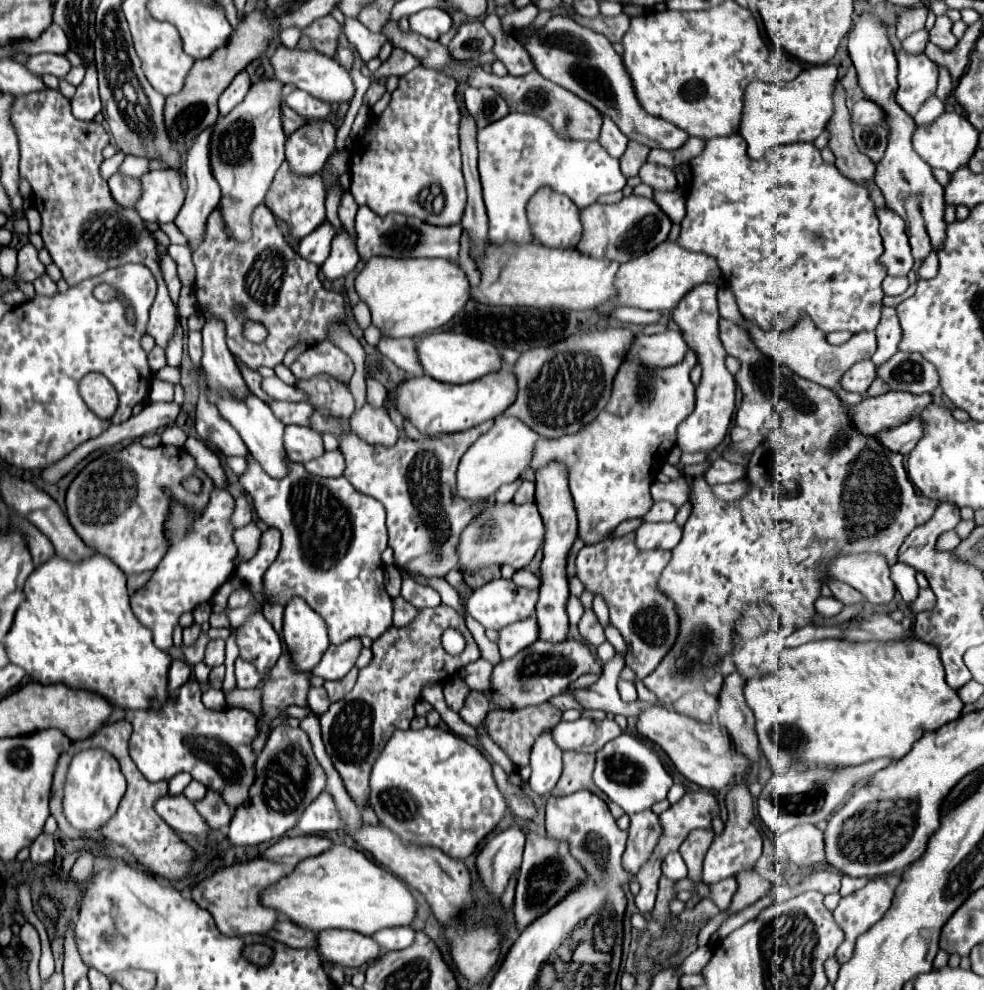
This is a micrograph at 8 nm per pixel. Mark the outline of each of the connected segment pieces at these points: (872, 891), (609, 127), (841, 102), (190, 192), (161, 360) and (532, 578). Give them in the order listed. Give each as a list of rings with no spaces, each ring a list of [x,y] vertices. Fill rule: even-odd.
[[[885,874],[885,876],[877,876],[877,878],[871,878],[867,882],[867,886],[863,886],[861,890],[849,894],[849,896],[843,896],[837,904],[837,908],[833,910],[833,916],[835,916],[835,922],[841,926],[841,930],[845,932],[845,942],[837,948],[837,960],[843,964],[847,962],[853,952],[855,952],[855,942],[857,938],[867,932],[873,924],[877,924],[881,920],[881,916],[885,916],[885,912],[889,910],[891,906],[891,900],[893,900],[893,894],[895,894],[895,888],[901,884],[901,874]]]
[[[603,116],[603,128],[601,128],[601,136],[599,136],[599,142],[601,146],[615,158],[621,158],[621,154],[625,152],[625,146],[627,146],[627,136],[617,128],[617,124],[609,118],[609,116]]]
[[[837,84],[835,88],[835,114],[833,114],[833,120],[829,122],[829,128],[831,132],[831,140],[829,140],[829,148],[831,152],[835,154],[837,162],[837,170],[861,184],[861,186],[867,186],[867,184],[875,184],[875,170],[877,166],[857,150],[857,146],[853,144],[853,138],[851,138],[851,116],[849,116],[849,110],[845,106],[845,90],[841,88],[841,84]]]
[[[209,130],[201,132],[201,136],[197,136],[195,144],[189,150],[187,162],[185,162],[185,178],[187,178],[187,198],[185,204],[181,208],[181,212],[175,218],[177,228],[187,236],[189,240],[189,248],[195,250],[205,236],[205,226],[207,226],[207,218],[209,214],[217,208],[217,200],[221,198],[221,190],[219,184],[213,180],[213,174],[209,172],[209,156],[207,156],[207,146],[209,146]]]
[[[155,346],[155,348],[149,352],[149,364],[151,364],[151,370],[153,370],[153,372],[157,372],[159,368],[163,368],[163,366],[165,366],[165,352]]]
[[[521,570],[521,572],[515,572],[513,582],[515,582],[517,586],[521,586],[521,588],[537,588],[537,586],[539,586],[539,576],[533,574],[533,572]]]

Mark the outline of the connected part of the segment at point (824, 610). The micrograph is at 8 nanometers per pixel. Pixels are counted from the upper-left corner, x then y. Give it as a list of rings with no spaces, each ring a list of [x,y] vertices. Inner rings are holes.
[[[819,596],[819,598],[815,600],[815,610],[817,610],[819,614],[823,614],[823,616],[835,616],[835,614],[839,614],[839,612],[843,610],[843,604],[841,604],[839,600],[835,600],[833,596],[829,596],[829,598]]]

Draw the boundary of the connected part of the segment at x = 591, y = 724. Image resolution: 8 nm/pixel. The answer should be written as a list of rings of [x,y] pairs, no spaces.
[[[579,718],[575,722],[559,722],[553,730],[553,740],[555,744],[567,752],[585,752],[585,754],[595,754],[599,752],[609,740],[617,738],[621,734],[619,726],[615,720],[589,720],[589,718]]]

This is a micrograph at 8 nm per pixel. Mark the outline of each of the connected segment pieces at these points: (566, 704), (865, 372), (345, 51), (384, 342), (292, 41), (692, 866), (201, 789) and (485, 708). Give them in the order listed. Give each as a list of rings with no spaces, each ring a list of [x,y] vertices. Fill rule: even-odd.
[[[568,694],[555,696],[549,700],[549,703],[553,704],[553,706],[559,708],[561,711],[568,709],[578,709],[582,712],[584,710],[583,707]]]
[[[861,360],[853,364],[843,376],[841,376],[841,388],[847,392],[857,392],[863,394],[871,382],[875,380],[875,364],[871,360]]]
[[[339,46],[339,48],[337,48],[337,54],[335,54],[335,60],[337,60],[345,70],[351,70],[353,64],[355,64],[355,54],[353,54],[353,50]]]
[[[383,336],[377,344],[377,350],[389,360],[393,360],[405,372],[413,372],[421,376],[421,368],[417,368],[417,356],[413,356],[413,340],[411,338],[387,338]]]
[[[291,26],[280,32],[281,42],[290,48],[297,46],[297,43],[300,39],[301,31],[299,28]]]
[[[713,828],[693,830],[685,838],[685,842],[681,844],[681,848],[679,848],[679,852],[681,852],[681,856],[683,856],[683,860],[685,860],[687,868],[689,868],[689,878],[695,880],[695,882],[699,882],[697,876],[701,876],[701,860],[705,856],[705,852],[707,852],[713,836],[715,836]]]
[[[193,780],[193,782],[185,788],[185,792],[183,792],[183,794],[185,794],[185,798],[187,798],[189,802],[193,802],[193,804],[195,804],[195,800],[199,802],[199,800],[207,794],[207,788],[205,788],[203,784],[195,784],[195,780]]]
[[[469,690],[467,698],[465,698],[465,706],[461,708],[459,716],[471,726],[479,726],[489,710],[491,710],[491,704],[489,704],[487,696],[477,690]]]

